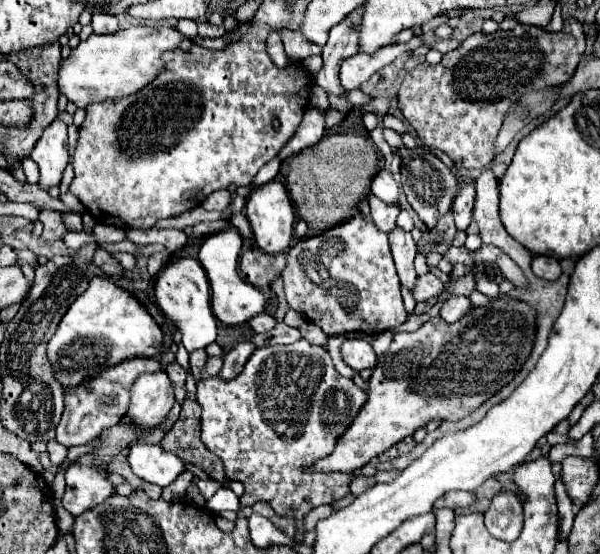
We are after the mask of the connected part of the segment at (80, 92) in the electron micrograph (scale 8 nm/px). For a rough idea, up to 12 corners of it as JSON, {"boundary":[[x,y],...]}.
{"boundary":[[173,27],[89,35],[61,63],[59,91],[77,107],[149,85]]}

